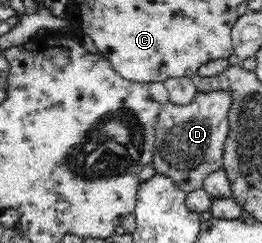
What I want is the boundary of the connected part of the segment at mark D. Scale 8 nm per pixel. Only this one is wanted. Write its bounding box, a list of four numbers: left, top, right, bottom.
[152,90,231,192]

